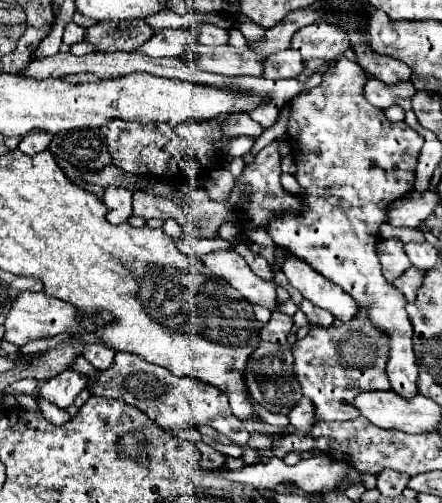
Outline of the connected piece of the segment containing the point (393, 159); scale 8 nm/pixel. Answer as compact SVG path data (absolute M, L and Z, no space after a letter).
M340 58L328 66L320 86L292 100L286 134L298 168L294 176L304 190L300 198L308 208L292 212L292 216L272 216L266 230L276 246L308 262L330 282L342 286L358 306L368 308L372 324L388 332L392 340L386 364L392 390L410 400L418 396L412 326L404 310L404 296L380 272L376 244L380 242L380 226L386 222L388 206L414 190L416 162L424 138L406 122L386 120L384 112L362 96L364 74L356 62Z

